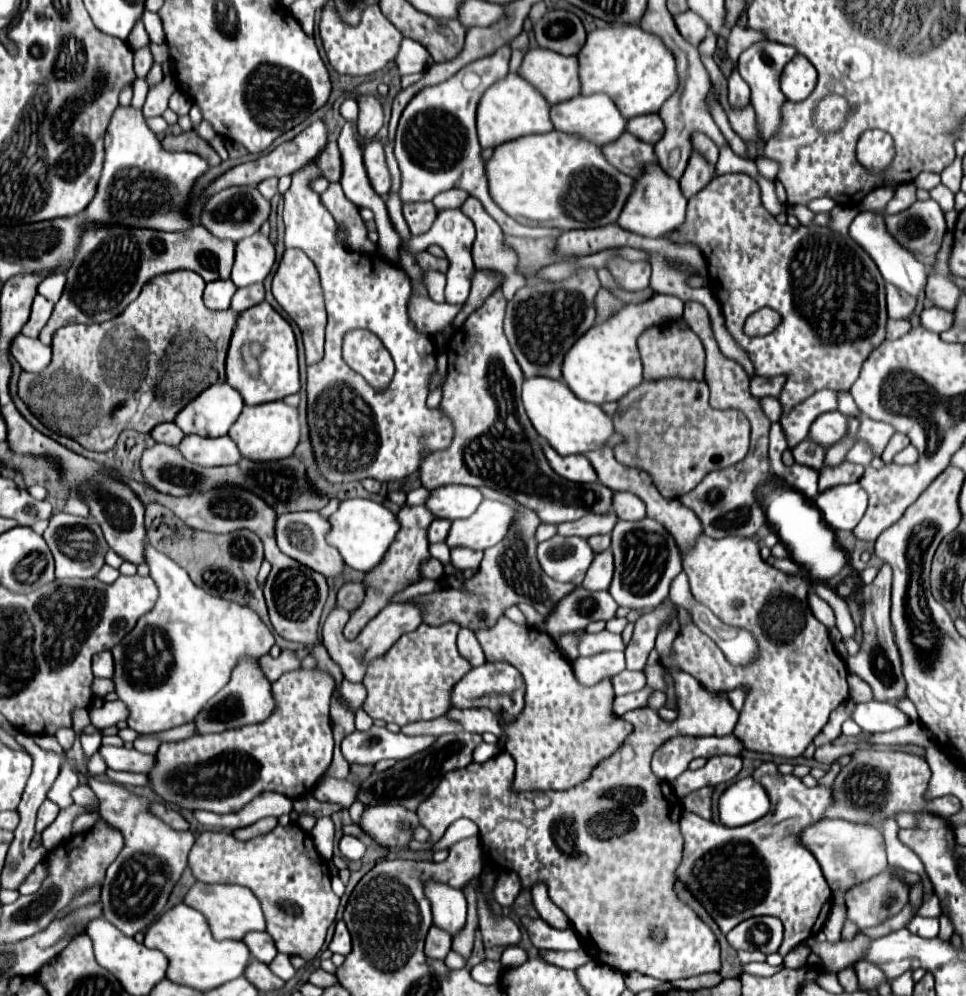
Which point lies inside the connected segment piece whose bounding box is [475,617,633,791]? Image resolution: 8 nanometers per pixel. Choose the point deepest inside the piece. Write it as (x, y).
(565, 729)

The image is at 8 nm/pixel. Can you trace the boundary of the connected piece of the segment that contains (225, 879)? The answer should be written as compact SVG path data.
M289 823L287 827L277 825L269 833L249 841L239 841L225 831L203 831L189 851L189 869L193 877L203 883L233 883L251 889L253 895L261 901L267 919L267 933L273 937L277 951L299 955L305 961L311 961L321 951L327 929L335 921L339 897L331 891L331 875L325 859L315 851L311 835L297 823Z

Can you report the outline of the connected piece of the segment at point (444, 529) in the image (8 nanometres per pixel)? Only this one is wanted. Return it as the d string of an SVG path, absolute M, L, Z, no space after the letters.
M433 519L431 527L429 527L429 543L445 541L445 537L449 533L449 527L451 527L451 521L447 521L447 519Z

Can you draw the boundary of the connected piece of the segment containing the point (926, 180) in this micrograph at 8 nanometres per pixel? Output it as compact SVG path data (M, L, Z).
M921 173L913 183L915 183L915 187L917 187L917 189L931 191L933 187L937 187L937 185L939 185L939 175L937 175L937 173Z

